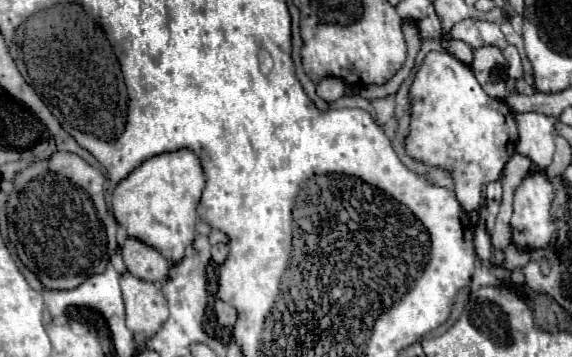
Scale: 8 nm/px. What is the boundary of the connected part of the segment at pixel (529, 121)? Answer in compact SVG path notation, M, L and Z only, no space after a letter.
M538 112L514 114L518 126L518 146L516 150L528 156L536 166L544 168L552 164L554 156L554 124L556 120Z

